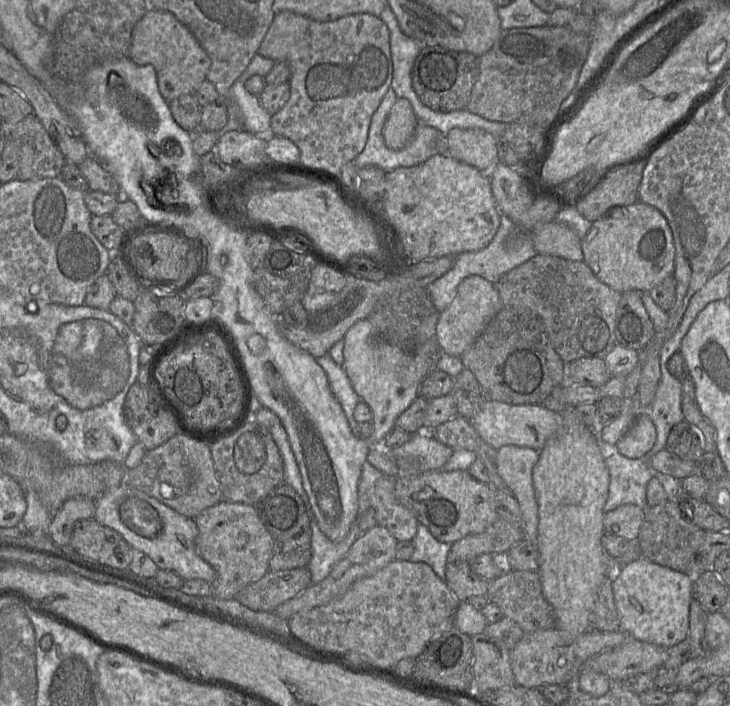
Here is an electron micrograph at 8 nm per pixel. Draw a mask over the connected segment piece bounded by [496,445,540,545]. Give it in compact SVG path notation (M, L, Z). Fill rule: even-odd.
M502 446L497 450L496 466L511 493L517 499L524 523L524 538L537 545L538 504L532 472L539 451L530 447Z

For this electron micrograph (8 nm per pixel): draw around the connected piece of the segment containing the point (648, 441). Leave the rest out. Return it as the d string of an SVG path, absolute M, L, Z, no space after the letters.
M641 412L614 450L630 459L644 458L656 442L656 428L650 417Z

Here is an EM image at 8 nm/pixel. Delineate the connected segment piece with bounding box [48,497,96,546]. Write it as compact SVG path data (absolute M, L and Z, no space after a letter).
M74 497L64 502L62 507L51 514L48 535L58 546L67 546L76 522L94 518L96 500L88 497Z

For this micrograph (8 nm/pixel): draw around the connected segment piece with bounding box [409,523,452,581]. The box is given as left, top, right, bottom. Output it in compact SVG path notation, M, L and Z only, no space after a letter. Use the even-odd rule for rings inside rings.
M420 523L411 541L414 551L409 561L425 562L439 578L446 581L446 564L452 543L438 541L429 529Z

